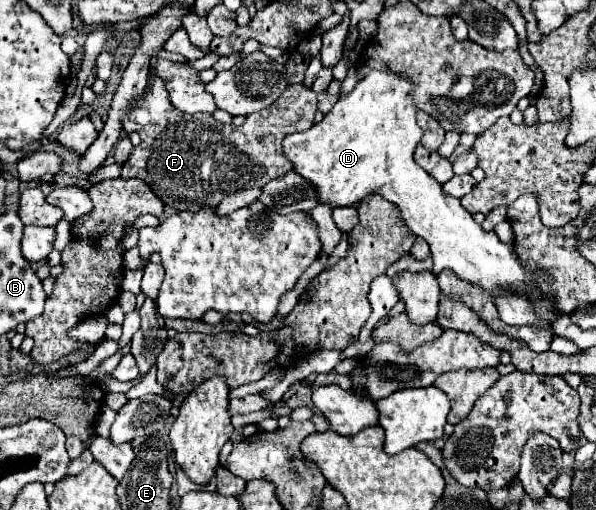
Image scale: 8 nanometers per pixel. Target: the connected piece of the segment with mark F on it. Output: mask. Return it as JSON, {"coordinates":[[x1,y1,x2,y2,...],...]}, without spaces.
{"coordinates":[[151,78,147,82,145,92,131,102,131,108,121,118,121,124,127,132,137,132,141,136,139,146,133,148,129,160,123,164,123,178,143,178,145,184,153,190,155,196,163,200,165,206,171,206,175,210,191,210,197,212,203,206,217,206,223,196,263,186,269,180,281,178,291,170,291,162,283,156,281,142,287,134,301,132,313,126,313,116,317,112,317,94,311,88,305,88,303,84,287,86,287,90,267,108,259,114,249,114,243,122,243,126,235,128,233,124,221,124,211,114,183,114,181,110,175,110,167,98,167,90,163,80]]}

